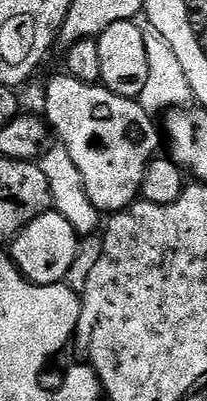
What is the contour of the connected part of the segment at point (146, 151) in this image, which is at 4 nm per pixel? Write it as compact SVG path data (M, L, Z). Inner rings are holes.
M60 73L45 87L45 111L44 118L47 120L48 126L51 128L52 134L59 138L60 146L65 148L65 152L71 157L71 161L75 169L79 171L79 177L85 186L87 197L91 201L91 205L95 205L97 210L102 213L112 213L115 211L124 211L126 207L132 205L133 202L141 194L141 182L145 176L147 165L158 154L157 151L157 135L159 139L159 129L153 125L155 123L154 116L146 114L137 99L128 99L127 97L119 97L115 93L111 93L107 88L96 83L84 83L75 77L71 77L68 73Z

